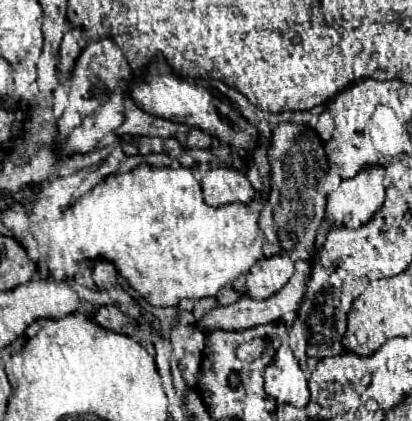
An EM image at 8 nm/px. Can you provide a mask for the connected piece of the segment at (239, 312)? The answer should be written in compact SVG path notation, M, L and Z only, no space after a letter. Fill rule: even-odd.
M297 260L295 262L295 272L293 276L289 278L289 282L285 284L285 288L281 288L281 292L275 292L273 296L265 298L265 300L253 300L249 296L243 296L239 298L235 304L227 304L227 306L215 306L199 324L197 328L199 330L245 330L245 328L253 328L253 326L259 326L259 324L271 324L271 322L279 322L283 320L285 322L285 328L289 328L295 318L297 318L297 312L299 312L299 304L301 304L301 298L305 294L305 286L307 286L307 280L311 276L311 262L307 260Z

